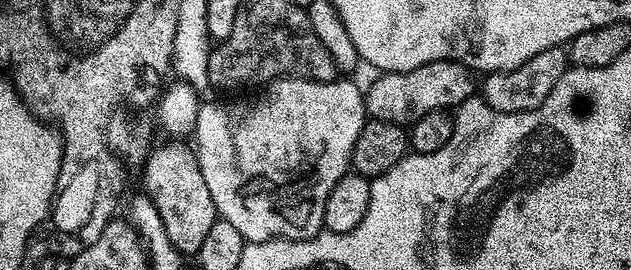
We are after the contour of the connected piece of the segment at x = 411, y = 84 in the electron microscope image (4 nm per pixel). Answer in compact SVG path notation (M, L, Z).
M431 61L405 73L384 71L377 77L380 78L364 93L367 116L374 121L385 121L405 127L411 127L429 111L455 110L474 93L472 89L473 70L467 69L459 61Z

